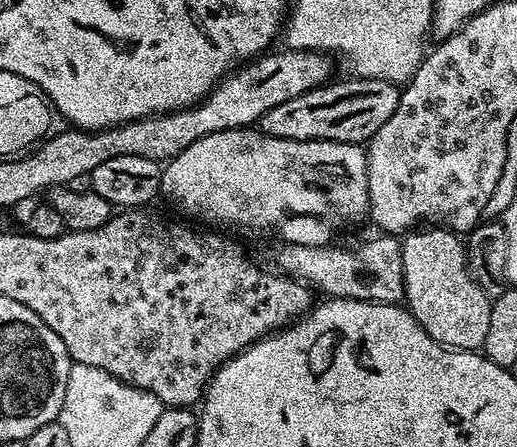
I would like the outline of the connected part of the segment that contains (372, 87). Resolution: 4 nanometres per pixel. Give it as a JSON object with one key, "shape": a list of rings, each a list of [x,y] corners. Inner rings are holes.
{"shape":[[[349,77],[348,82],[331,81],[324,86],[317,86],[315,90],[304,92],[292,100],[284,100],[284,104],[276,104],[276,108],[268,108],[264,116],[258,119],[256,126],[261,133],[269,138],[283,138],[297,142],[352,142],[355,144],[369,143],[380,128],[384,128],[388,116],[396,112],[398,107],[399,87],[388,80],[379,78]]]}

